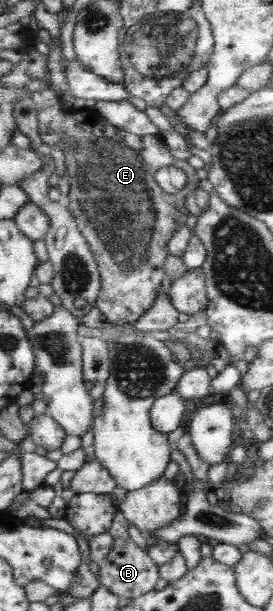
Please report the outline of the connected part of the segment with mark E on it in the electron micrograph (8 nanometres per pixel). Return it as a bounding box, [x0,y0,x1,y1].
[31,89,199,327]

